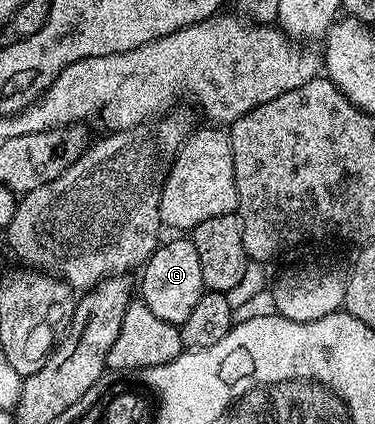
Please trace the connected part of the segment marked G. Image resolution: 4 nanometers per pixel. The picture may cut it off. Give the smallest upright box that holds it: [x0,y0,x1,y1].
[140,239,204,326]

